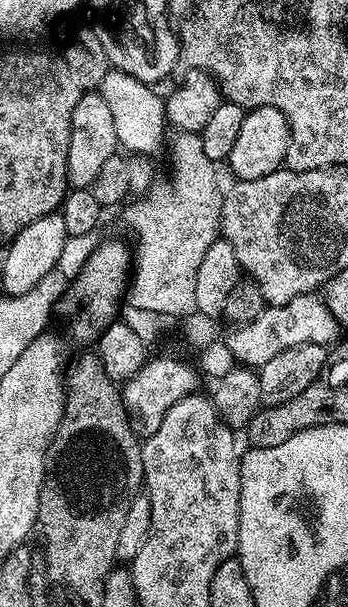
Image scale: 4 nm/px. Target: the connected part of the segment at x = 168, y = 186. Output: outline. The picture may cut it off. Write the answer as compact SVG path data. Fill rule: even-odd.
M178 131L175 136L168 143L174 166L170 183L161 178L151 182L149 192L135 198L135 203L127 202L122 215L123 225L134 234L128 302L167 317L195 314L196 273L208 245L219 238L224 194L223 188L218 188L215 160L204 153L201 134Z

